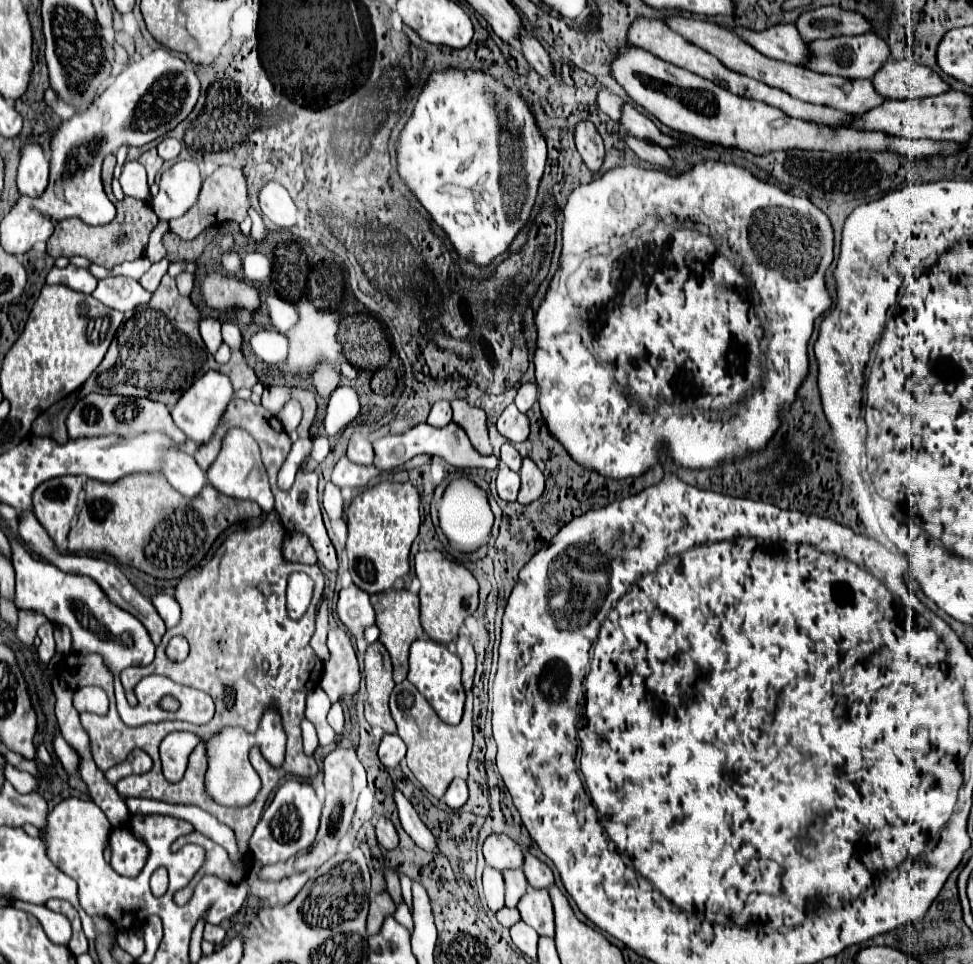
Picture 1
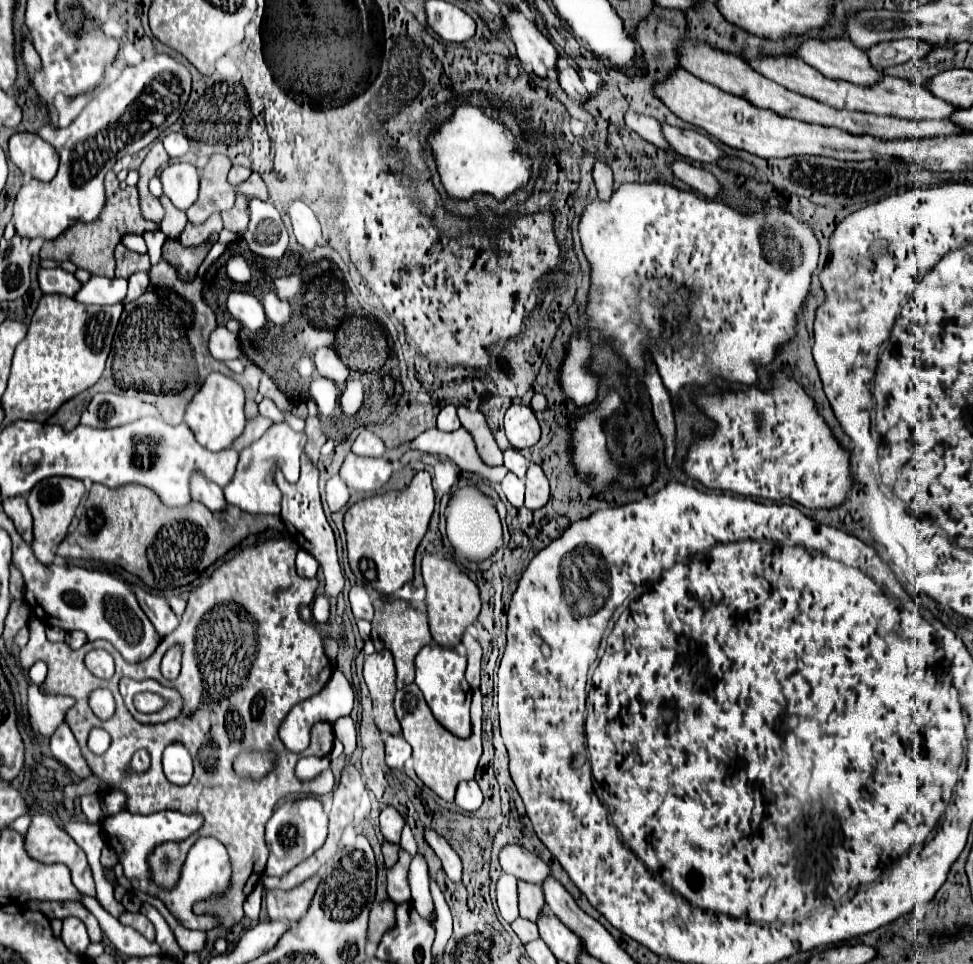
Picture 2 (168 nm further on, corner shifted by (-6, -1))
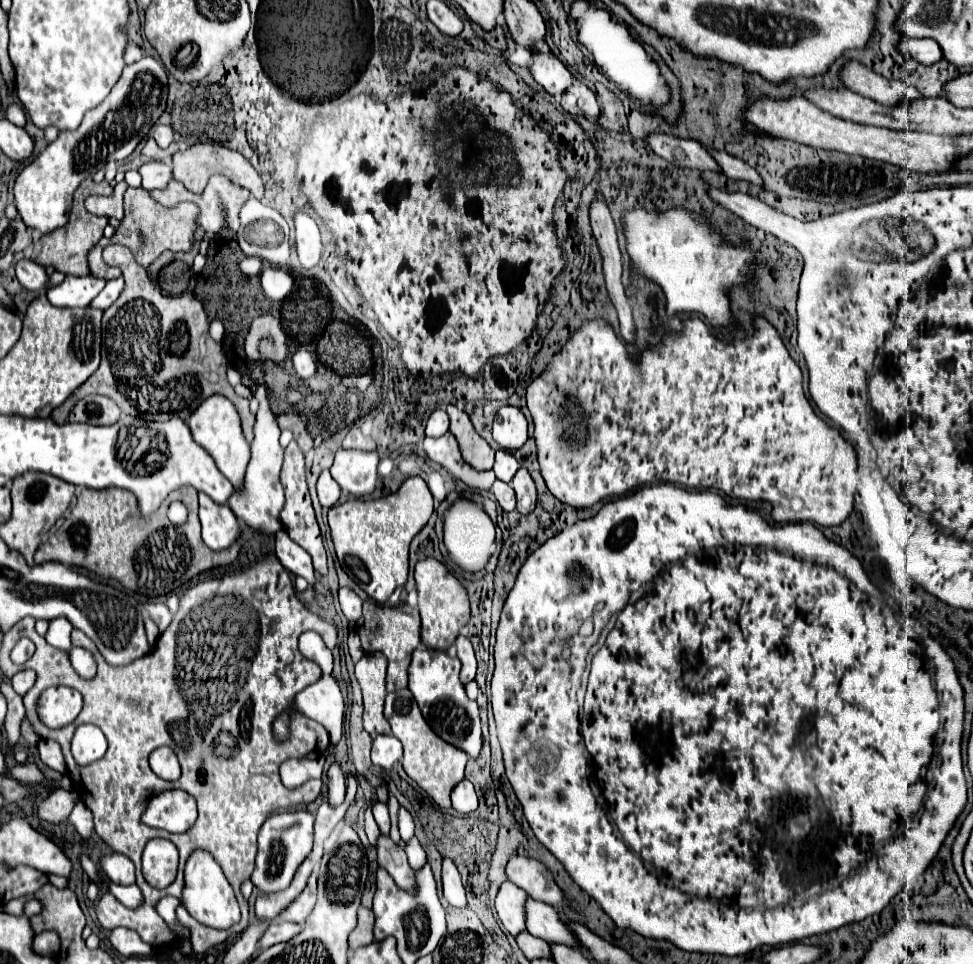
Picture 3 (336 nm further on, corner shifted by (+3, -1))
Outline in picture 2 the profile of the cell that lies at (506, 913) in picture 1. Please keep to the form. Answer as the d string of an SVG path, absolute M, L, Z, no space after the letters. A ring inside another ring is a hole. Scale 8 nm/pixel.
M517 918L511 928L515 930L515 934L521 938L521 942L529 942L529 940L535 940L539 938L539 932L537 932L537 924L531 922L531 920L525 920L525 918Z

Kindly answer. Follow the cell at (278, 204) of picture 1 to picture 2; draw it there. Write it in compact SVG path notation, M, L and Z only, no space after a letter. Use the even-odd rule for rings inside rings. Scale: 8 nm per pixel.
M289 204L289 218L291 218L293 234L299 244L303 244L307 250L313 250L321 236L319 222L307 204L297 204L297 208L291 206L293 204Z

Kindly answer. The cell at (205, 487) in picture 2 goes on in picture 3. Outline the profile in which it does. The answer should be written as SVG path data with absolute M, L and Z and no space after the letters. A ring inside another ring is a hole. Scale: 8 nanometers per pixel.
M200 492L200 522L202 538L214 552L226 550L242 536L242 526L228 504L218 504Z

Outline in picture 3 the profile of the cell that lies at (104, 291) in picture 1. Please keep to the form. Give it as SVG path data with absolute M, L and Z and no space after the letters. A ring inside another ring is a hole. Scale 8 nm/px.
M66 276L62 284L54 286L48 290L48 300L54 306L60 308L78 308L78 306L88 306L94 296L104 288L104 280L94 278L94 276Z

